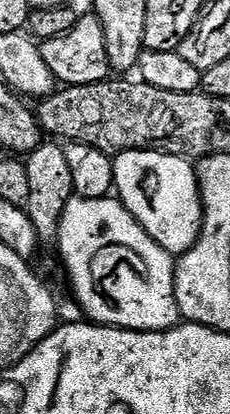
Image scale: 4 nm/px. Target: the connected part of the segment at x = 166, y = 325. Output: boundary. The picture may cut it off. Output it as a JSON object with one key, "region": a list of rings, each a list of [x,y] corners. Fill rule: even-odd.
{"region":[[[70,196],[62,207],[55,226],[57,249],[69,272],[73,293],[90,322],[112,325],[115,329],[137,329],[141,333],[160,333],[178,324],[177,302],[173,299],[171,257],[143,231],[143,227],[116,196],[87,199]]]}

